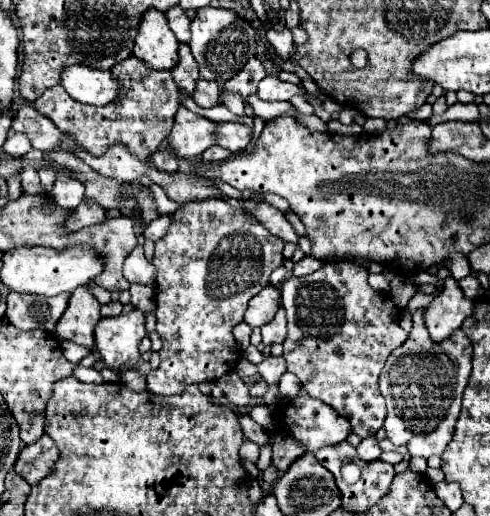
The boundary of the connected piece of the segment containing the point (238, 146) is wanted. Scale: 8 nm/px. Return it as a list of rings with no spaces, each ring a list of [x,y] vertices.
[[[220,122],[216,144],[228,148],[230,152],[244,150],[252,140],[252,128],[240,122]]]

